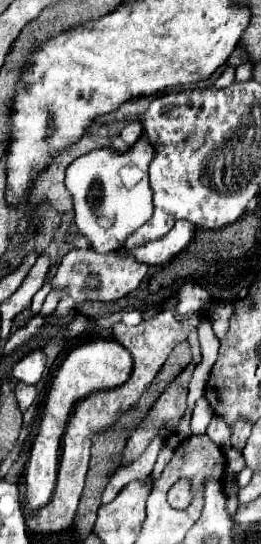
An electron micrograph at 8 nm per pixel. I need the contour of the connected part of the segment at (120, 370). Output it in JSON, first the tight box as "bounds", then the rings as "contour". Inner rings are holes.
{"bounds":[25,339,133,511],"contour":[[[97,339],[85,345],[79,345],[67,355],[67,359],[63,361],[61,369],[57,371],[51,383],[47,405],[41,419],[41,431],[33,441],[33,449],[31,449],[31,457],[25,473],[25,505],[29,511],[39,511],[43,505],[49,503],[53,495],[57,471],[59,471],[59,459],[61,459],[61,439],[73,407],[95,391],[115,389],[123,385],[129,379],[131,369],[133,369],[131,355],[127,353],[125,347],[121,347],[113,339]]]}

